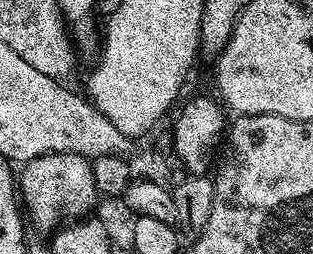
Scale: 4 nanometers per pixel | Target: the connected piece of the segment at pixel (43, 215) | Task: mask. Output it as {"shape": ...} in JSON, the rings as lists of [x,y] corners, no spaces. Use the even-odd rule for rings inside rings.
{"shape":[[[60,152],[37,156],[36,159],[25,162],[21,169],[23,171],[18,175],[18,191],[27,214],[30,213],[40,229],[52,231],[66,220],[87,216],[87,212],[99,198],[90,161],[75,153]]]}

